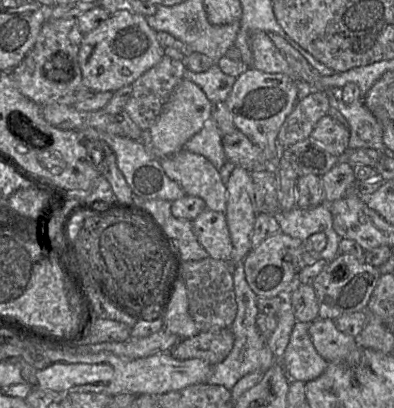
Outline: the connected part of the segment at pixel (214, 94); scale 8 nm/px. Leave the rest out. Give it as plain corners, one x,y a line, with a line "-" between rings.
213,65
205,72
193,72
186,68
184,79
198,85
211,101
225,102
229,96
236,77
221,71
218,65

